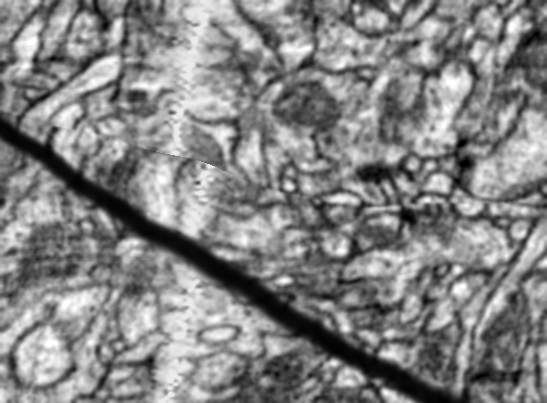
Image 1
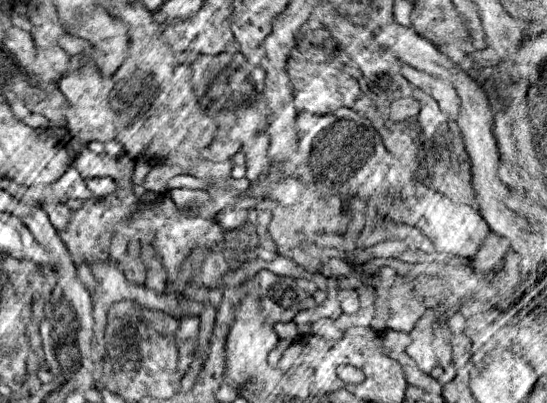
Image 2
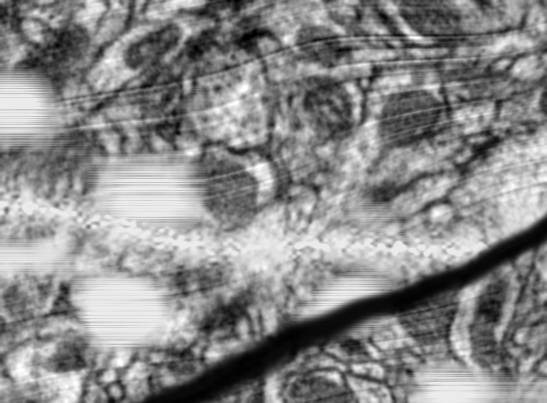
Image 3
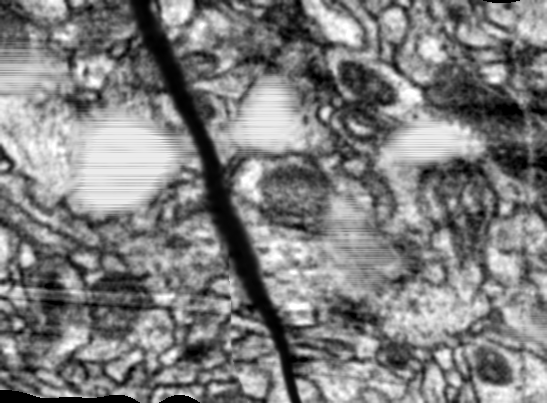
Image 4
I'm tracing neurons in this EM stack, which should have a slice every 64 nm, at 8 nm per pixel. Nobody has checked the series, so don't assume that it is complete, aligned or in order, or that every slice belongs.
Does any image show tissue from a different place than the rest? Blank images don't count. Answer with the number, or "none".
none

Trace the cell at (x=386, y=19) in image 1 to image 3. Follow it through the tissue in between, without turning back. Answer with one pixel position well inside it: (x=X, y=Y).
(x=373, y=24)

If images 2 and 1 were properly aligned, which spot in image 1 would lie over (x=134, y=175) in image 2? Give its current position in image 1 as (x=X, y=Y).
(x=396, y=193)

